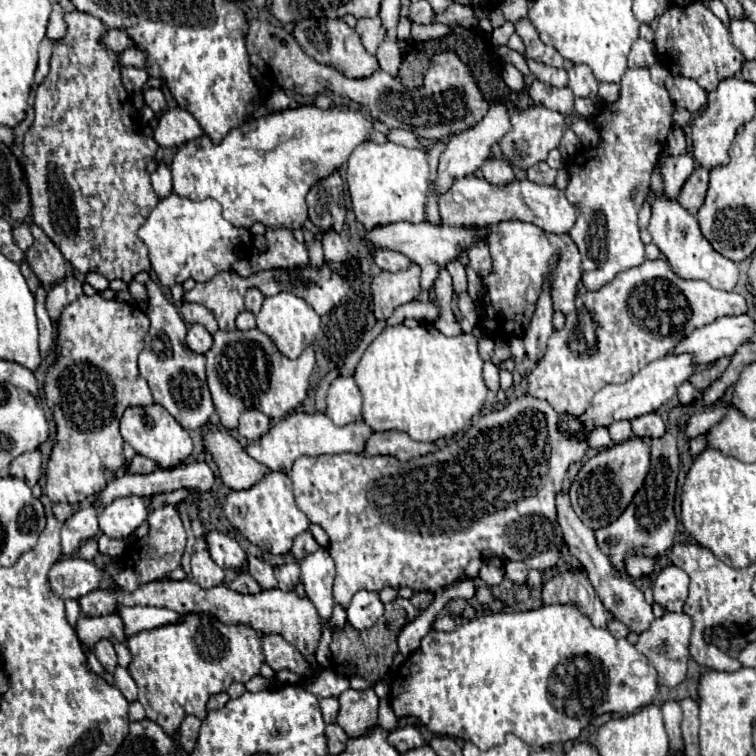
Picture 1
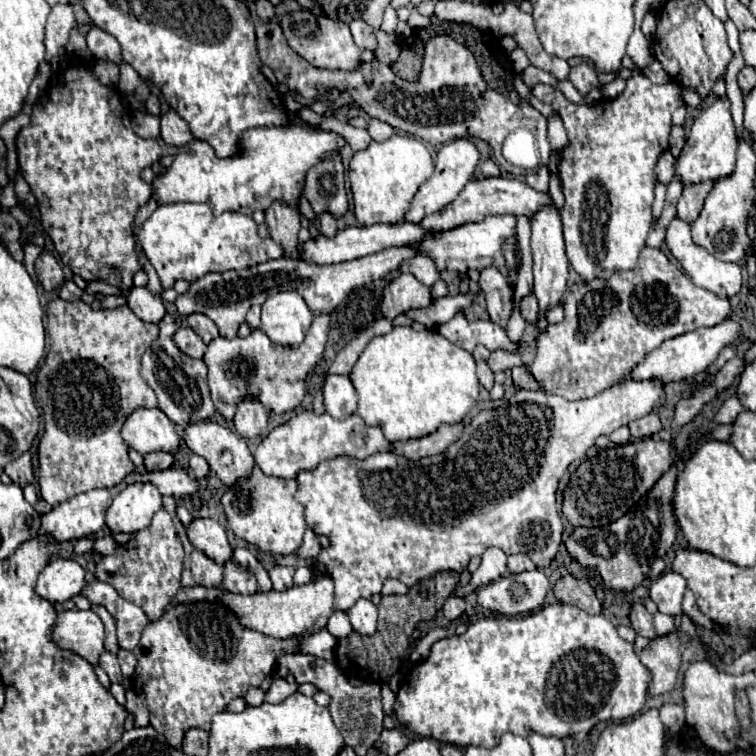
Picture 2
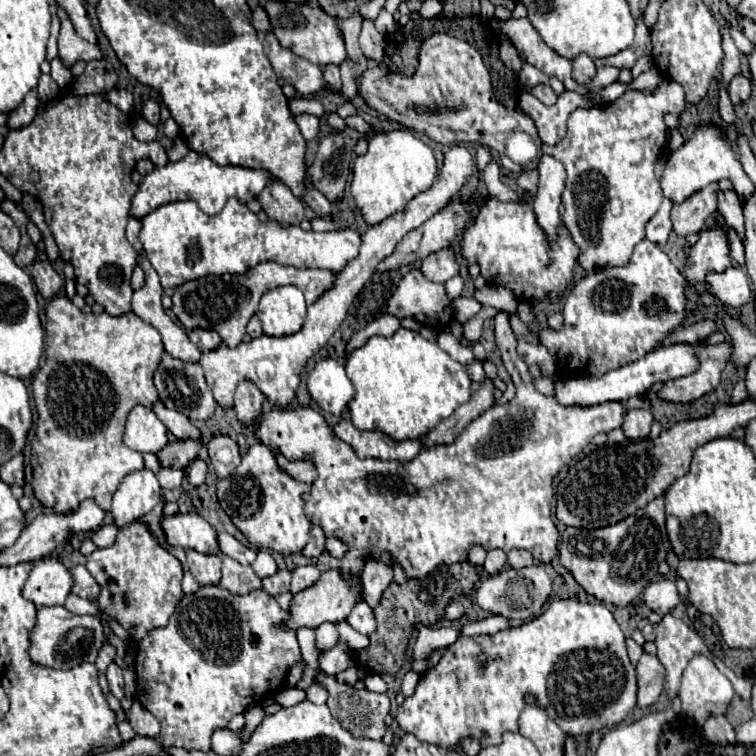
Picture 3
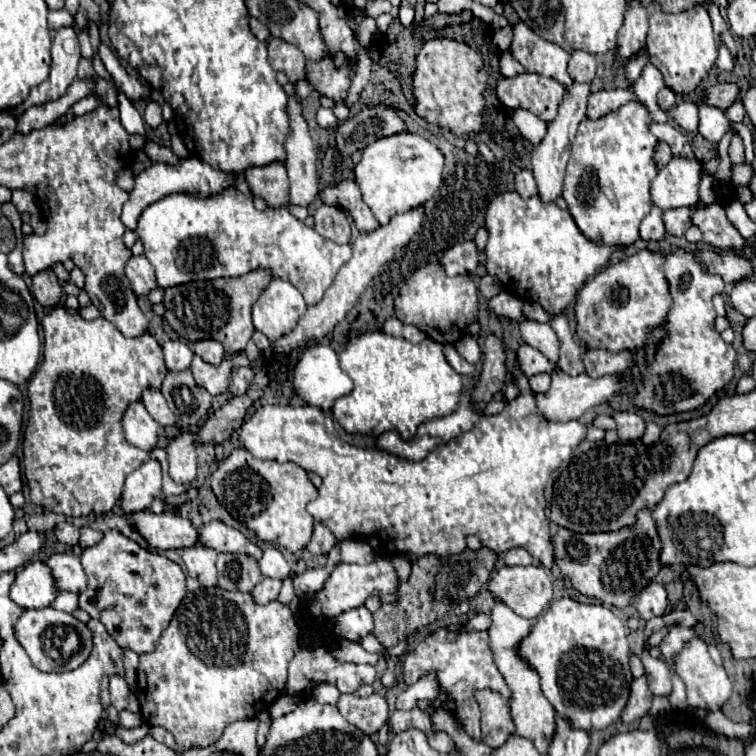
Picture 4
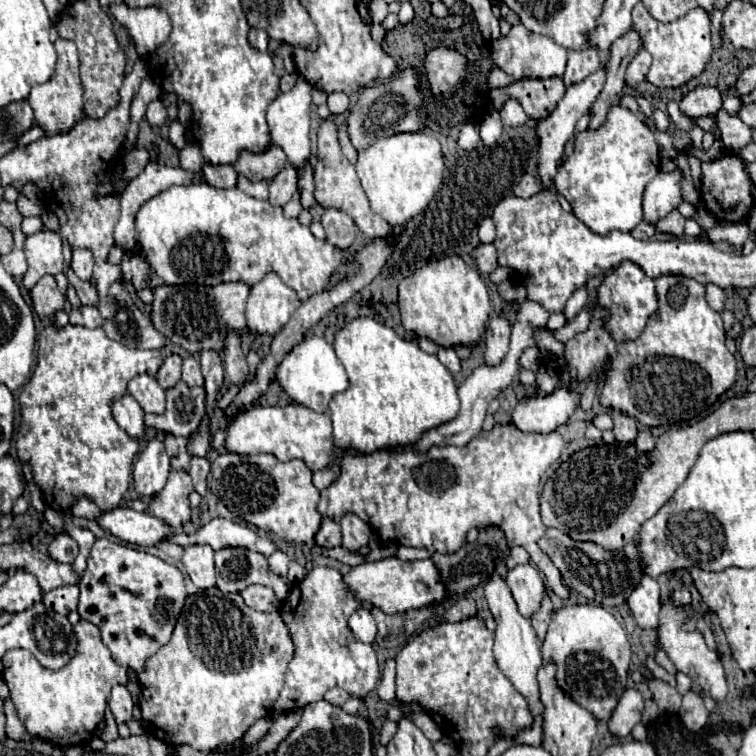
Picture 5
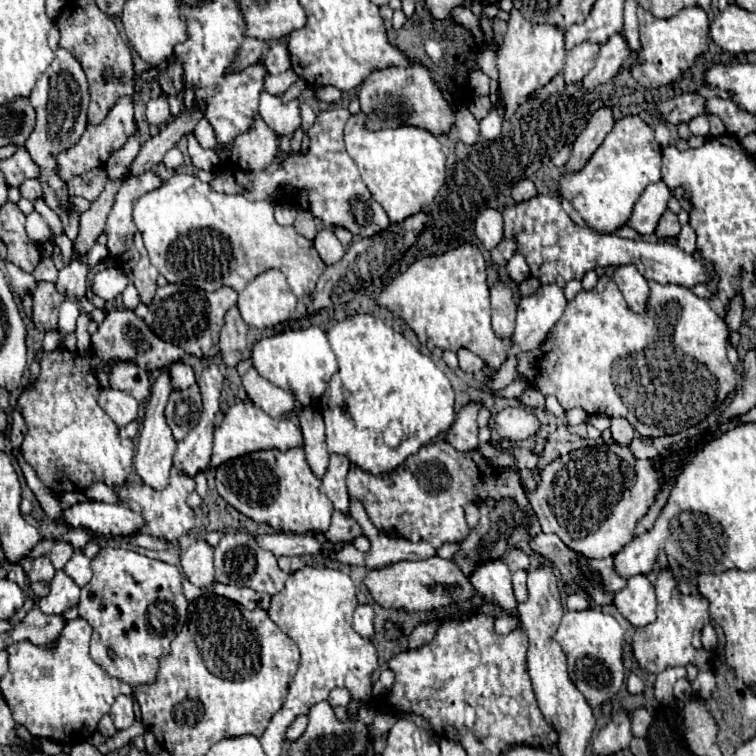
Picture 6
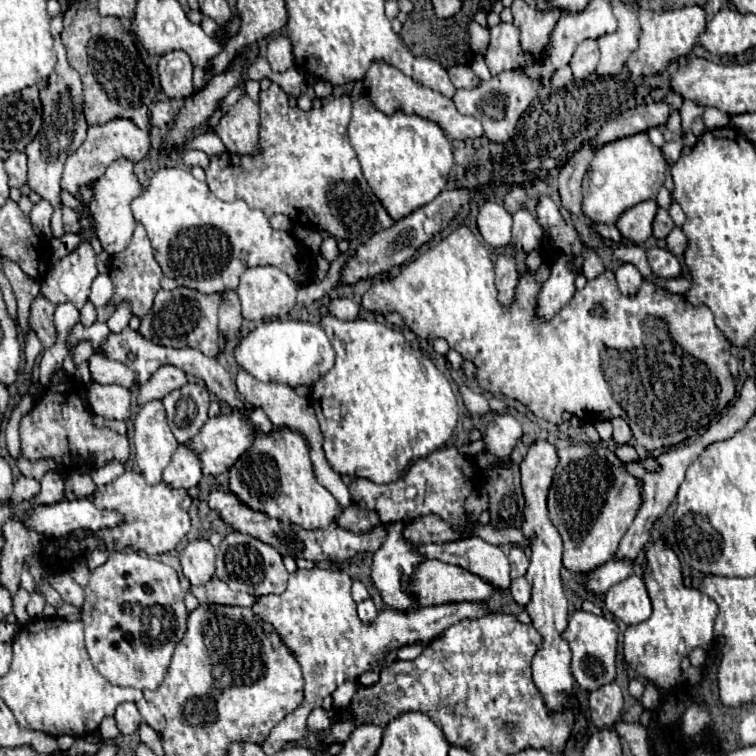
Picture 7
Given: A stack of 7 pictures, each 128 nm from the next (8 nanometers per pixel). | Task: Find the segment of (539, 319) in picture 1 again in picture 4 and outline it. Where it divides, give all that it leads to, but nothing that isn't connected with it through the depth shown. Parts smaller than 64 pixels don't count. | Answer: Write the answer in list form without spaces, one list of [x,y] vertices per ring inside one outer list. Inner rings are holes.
[[[574,84],[570,88],[566,88],[564,94],[564,102],[558,108],[558,116],[550,122],[548,126],[548,134],[546,138],[532,148],[532,172],[538,184],[538,196],[544,204],[554,202],[564,188],[564,172],[566,172],[566,164],[570,158],[570,146],[572,140],[576,136],[576,128],[580,124],[580,120],[586,116],[586,100],[590,96],[590,84]]]

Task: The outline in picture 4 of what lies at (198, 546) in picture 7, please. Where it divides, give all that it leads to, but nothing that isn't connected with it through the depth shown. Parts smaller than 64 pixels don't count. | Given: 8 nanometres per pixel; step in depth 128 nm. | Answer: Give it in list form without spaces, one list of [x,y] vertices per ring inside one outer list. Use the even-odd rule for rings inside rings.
[[[200,544],[186,548],[182,554],[188,574],[196,578],[204,588],[216,586],[216,558],[218,558],[216,550],[200,546]]]

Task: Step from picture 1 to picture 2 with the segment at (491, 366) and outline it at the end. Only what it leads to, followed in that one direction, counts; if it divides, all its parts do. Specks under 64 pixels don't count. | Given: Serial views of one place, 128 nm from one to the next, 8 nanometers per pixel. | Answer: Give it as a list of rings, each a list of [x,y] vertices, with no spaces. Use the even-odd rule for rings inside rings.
[[[478,362],[478,380],[486,390],[490,390],[494,386],[494,374],[486,362]]]

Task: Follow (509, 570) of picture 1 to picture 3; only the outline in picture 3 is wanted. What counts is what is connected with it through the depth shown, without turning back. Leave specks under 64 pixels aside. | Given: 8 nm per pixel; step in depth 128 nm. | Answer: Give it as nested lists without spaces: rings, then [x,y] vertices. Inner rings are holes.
[[[510,550],[508,552],[508,564],[512,568],[526,568],[534,564],[534,558],[528,550]]]

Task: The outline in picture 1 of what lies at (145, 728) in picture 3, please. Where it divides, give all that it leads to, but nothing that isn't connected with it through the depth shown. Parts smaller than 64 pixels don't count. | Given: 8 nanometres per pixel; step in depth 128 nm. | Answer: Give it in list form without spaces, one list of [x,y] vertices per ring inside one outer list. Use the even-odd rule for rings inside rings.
[[[116,666],[116,670],[114,670],[114,686],[126,696],[128,702],[134,702],[134,700],[136,700],[138,688],[136,688],[136,682],[132,680],[132,676],[128,674],[126,668]]]

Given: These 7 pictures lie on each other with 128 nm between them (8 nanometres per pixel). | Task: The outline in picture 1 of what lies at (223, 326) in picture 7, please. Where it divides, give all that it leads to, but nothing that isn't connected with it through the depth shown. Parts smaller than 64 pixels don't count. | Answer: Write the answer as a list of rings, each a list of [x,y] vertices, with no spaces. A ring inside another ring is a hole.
[[[248,410],[240,416],[240,424],[238,424],[238,434],[246,440],[258,440],[260,436],[264,436],[270,430],[270,418],[264,416],[264,412],[260,410]]]

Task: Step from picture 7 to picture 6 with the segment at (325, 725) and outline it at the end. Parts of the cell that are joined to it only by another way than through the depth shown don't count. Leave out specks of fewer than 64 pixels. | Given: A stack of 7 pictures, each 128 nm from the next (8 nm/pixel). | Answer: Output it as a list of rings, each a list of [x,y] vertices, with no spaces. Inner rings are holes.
[[[301,715],[286,728],[286,740],[290,740],[290,742],[294,742],[294,740],[298,740],[300,736],[302,736],[302,732],[304,732],[304,728],[306,728],[306,724],[308,724],[307,715]]]

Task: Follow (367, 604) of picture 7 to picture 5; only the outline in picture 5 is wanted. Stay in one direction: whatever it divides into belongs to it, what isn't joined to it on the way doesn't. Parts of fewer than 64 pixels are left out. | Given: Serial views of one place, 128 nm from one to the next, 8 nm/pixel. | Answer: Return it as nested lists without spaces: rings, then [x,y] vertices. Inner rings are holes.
[[[358,608],[350,618],[348,618],[348,626],[352,630],[352,636],[354,640],[358,642],[366,642],[366,644],[372,644],[374,638],[376,638],[376,622],[370,614],[370,610],[366,608]]]

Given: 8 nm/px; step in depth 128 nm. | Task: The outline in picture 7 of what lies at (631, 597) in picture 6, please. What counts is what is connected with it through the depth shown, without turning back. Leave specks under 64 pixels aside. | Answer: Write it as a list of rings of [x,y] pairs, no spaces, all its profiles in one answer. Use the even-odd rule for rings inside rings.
[[[628,576],[606,592],[606,608],[624,624],[640,624],[650,618],[652,604],[640,576]]]

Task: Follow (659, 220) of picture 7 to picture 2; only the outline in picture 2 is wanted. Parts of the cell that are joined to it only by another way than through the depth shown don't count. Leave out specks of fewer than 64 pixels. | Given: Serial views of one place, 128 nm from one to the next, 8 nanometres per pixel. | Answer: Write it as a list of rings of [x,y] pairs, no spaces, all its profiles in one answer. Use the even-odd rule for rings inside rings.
[[[712,180],[706,182],[698,182],[698,184],[688,184],[684,186],[684,192],[678,200],[678,216],[680,220],[696,220],[696,216],[700,214],[700,208],[704,206],[704,200],[708,196],[708,192],[712,190]]]

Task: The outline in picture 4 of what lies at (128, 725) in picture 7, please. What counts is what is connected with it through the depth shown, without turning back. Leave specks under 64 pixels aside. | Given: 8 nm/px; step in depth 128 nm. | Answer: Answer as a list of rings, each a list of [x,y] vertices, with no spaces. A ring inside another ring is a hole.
[[[110,676],[110,700],[116,710],[124,710],[128,706],[128,684],[122,676]]]

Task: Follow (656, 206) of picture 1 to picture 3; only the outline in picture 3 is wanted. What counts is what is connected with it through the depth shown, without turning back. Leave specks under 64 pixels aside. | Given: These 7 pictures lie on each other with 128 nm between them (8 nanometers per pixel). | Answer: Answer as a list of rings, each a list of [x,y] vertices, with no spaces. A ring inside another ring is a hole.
[[[726,268],[724,272],[708,272],[706,284],[710,288],[710,294],[716,296],[722,304],[740,308],[750,300],[750,284],[748,276],[740,268]]]

